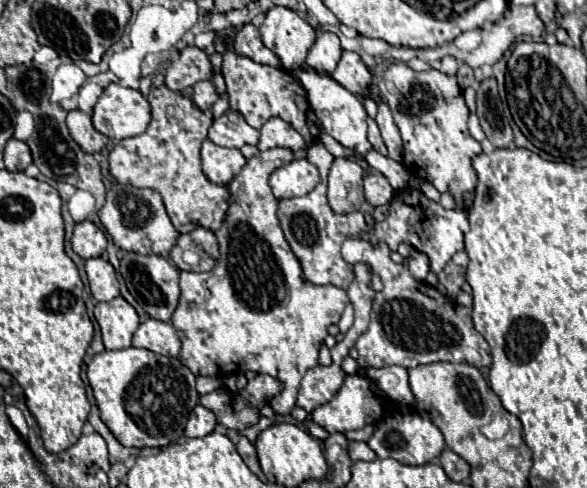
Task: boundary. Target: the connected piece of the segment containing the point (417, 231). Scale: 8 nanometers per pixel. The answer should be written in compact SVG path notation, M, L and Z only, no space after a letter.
M405 189L397 191L391 207L389 207L389 217L381 223L375 223L373 227L373 237L371 243L377 245L385 241L391 251L397 251L399 243L411 243L417 251L423 251L429 255L431 261L431 271L441 273L447 261L463 249L463 235L469 231L469 221L467 221L467 211L455 211L455 209L443 209L439 203L433 203L425 197L421 191L415 189Z

